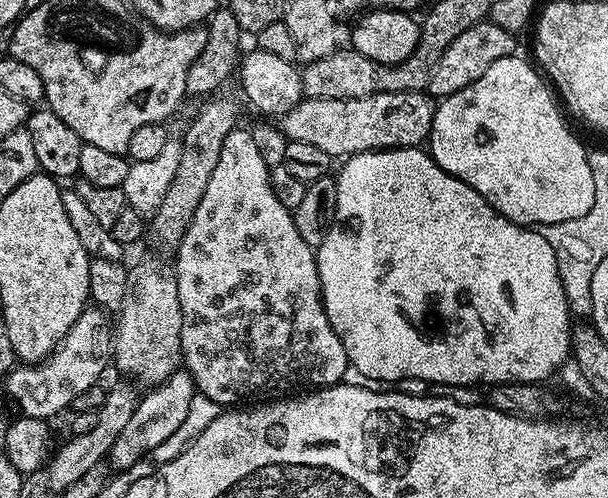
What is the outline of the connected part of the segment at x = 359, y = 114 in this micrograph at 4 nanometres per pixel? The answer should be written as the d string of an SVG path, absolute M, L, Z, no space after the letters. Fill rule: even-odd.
M423 91L374 93L361 99L307 97L280 116L277 124L288 142L309 143L332 159L346 159L354 153L422 146L431 136L435 107L436 102Z

